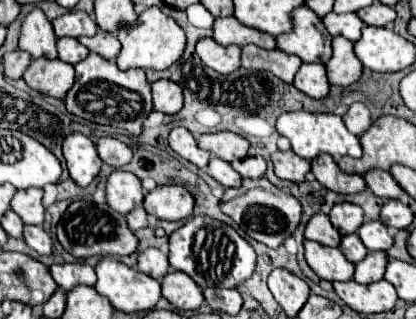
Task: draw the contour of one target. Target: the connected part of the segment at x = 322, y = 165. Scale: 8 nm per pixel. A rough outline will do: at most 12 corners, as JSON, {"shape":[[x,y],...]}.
{"shape":[[330,154],[312,160],[312,174],[338,194],[366,190],[364,178],[342,172]]}

